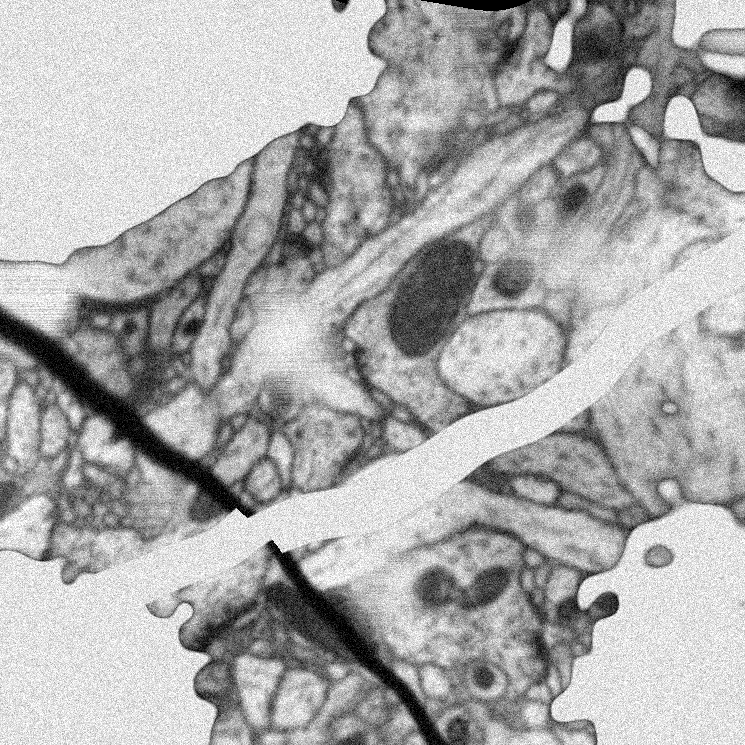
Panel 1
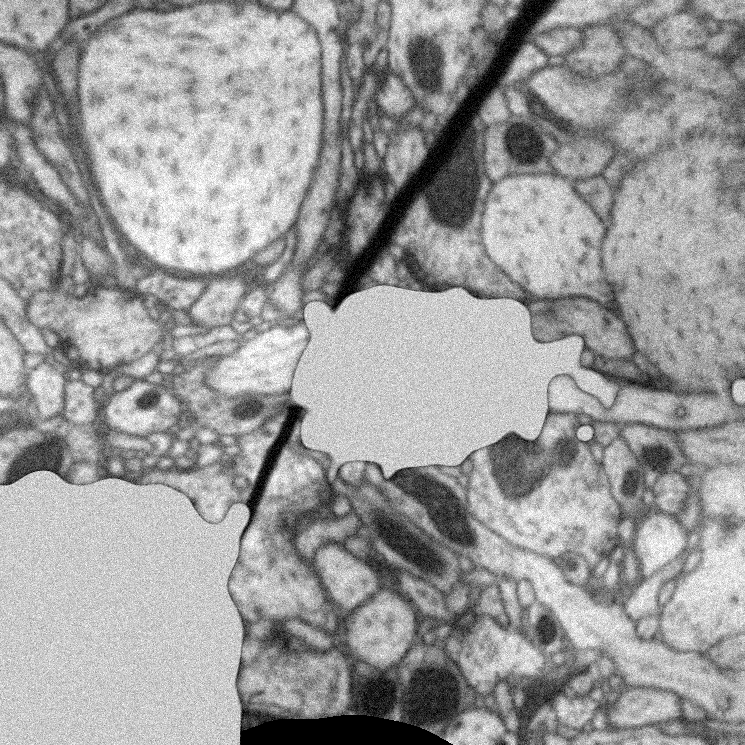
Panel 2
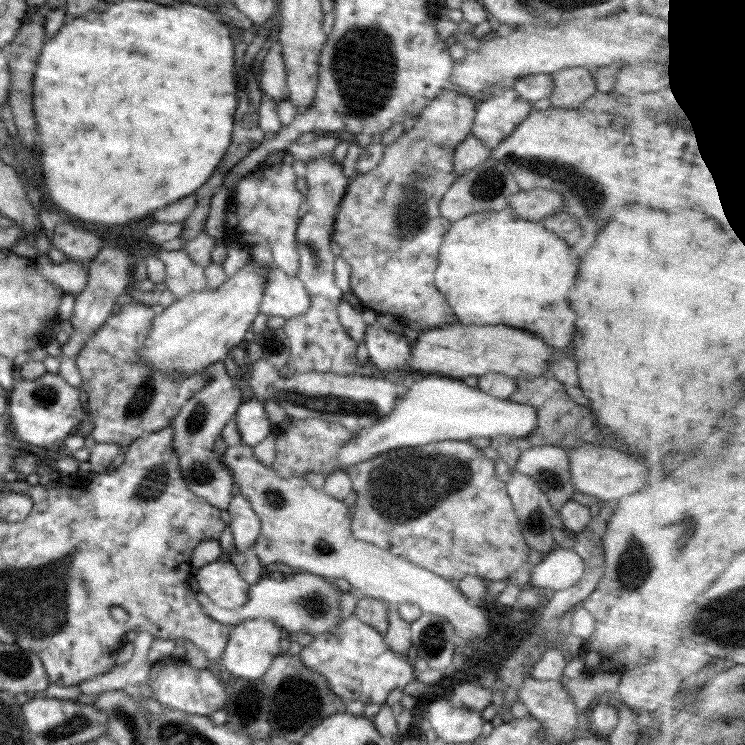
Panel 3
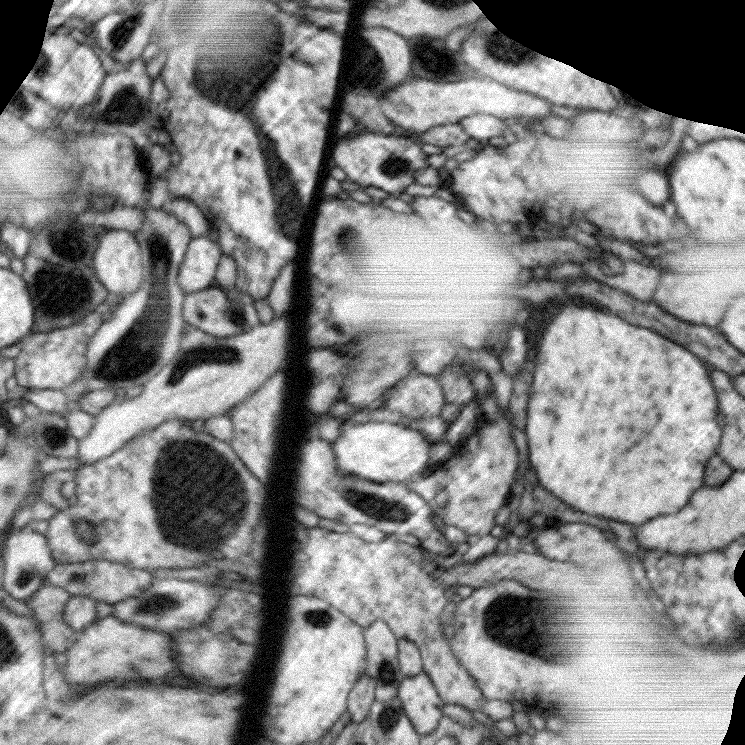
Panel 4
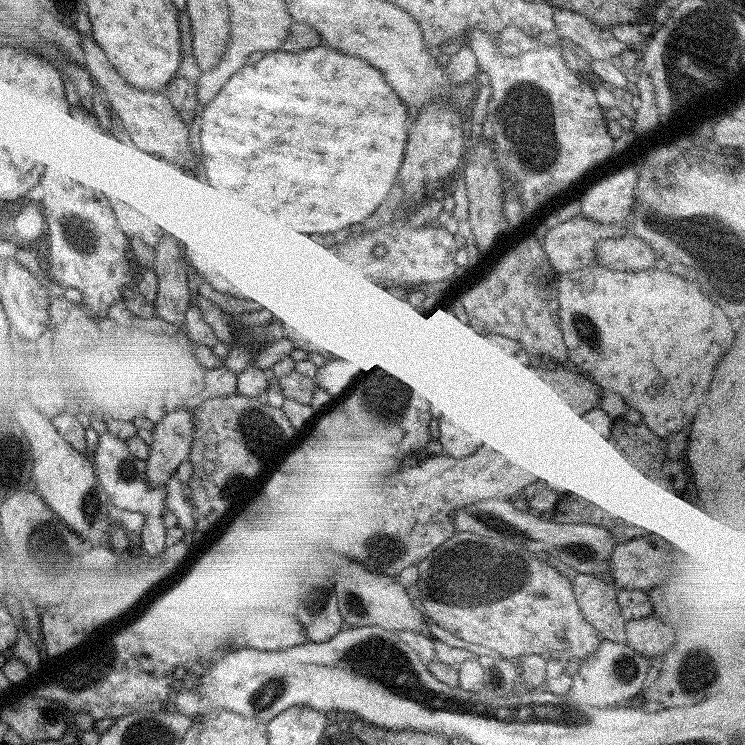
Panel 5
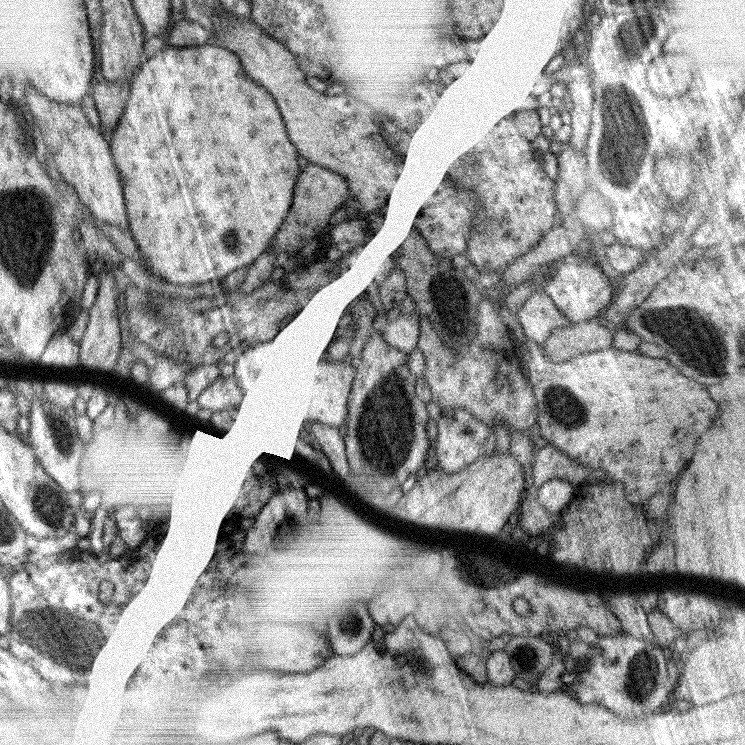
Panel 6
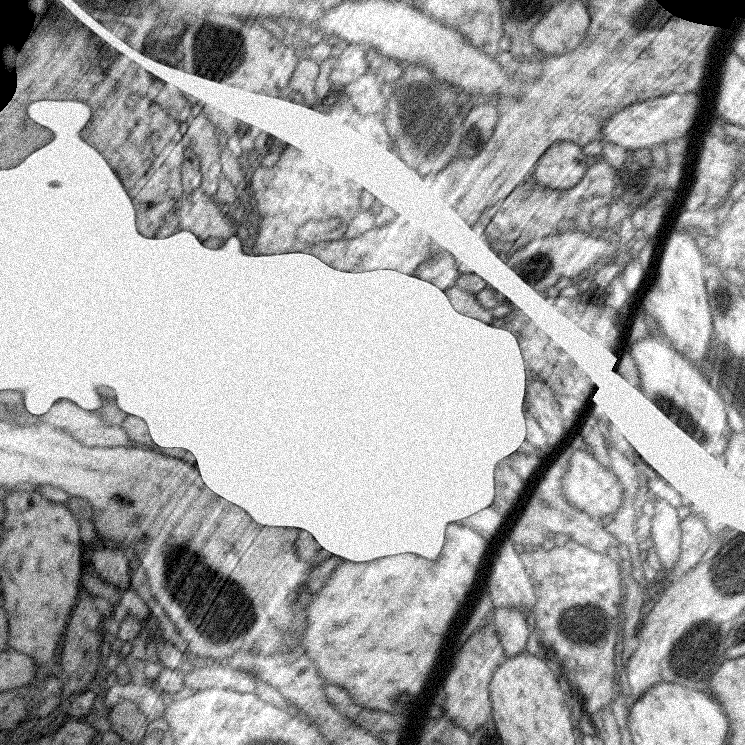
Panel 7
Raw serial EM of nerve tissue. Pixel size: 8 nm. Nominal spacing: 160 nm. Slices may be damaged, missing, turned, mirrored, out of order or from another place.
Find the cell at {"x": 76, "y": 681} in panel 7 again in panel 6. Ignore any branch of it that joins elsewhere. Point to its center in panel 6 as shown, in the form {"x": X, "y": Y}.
{"x": 573, "y": 174}

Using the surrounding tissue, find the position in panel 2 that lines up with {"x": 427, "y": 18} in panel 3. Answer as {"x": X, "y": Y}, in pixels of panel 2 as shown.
{"x": 483, "y": 8}

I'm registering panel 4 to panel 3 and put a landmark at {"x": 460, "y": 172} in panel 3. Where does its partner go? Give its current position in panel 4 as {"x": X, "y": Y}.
{"x": 408, "y": 658}

